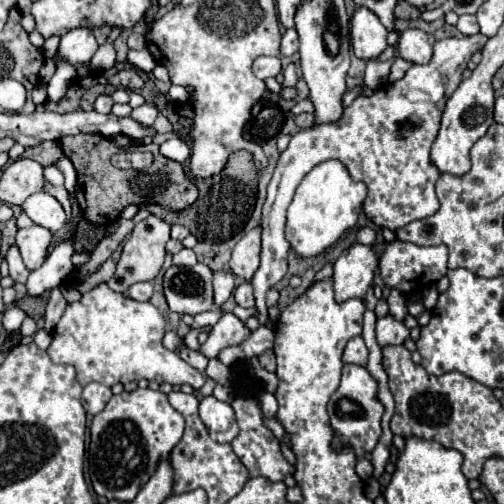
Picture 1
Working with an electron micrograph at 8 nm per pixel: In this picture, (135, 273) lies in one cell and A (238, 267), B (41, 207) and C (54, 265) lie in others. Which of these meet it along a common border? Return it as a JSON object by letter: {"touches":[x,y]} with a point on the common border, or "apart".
{"A":"apart","B":"apart","C":"apart"}

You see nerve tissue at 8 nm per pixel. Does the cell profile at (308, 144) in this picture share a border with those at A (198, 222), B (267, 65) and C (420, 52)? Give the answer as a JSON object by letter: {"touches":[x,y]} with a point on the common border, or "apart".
{"A":{"touches":[261,213]},"B":"apart","C":{"touches":[429,60]}}

